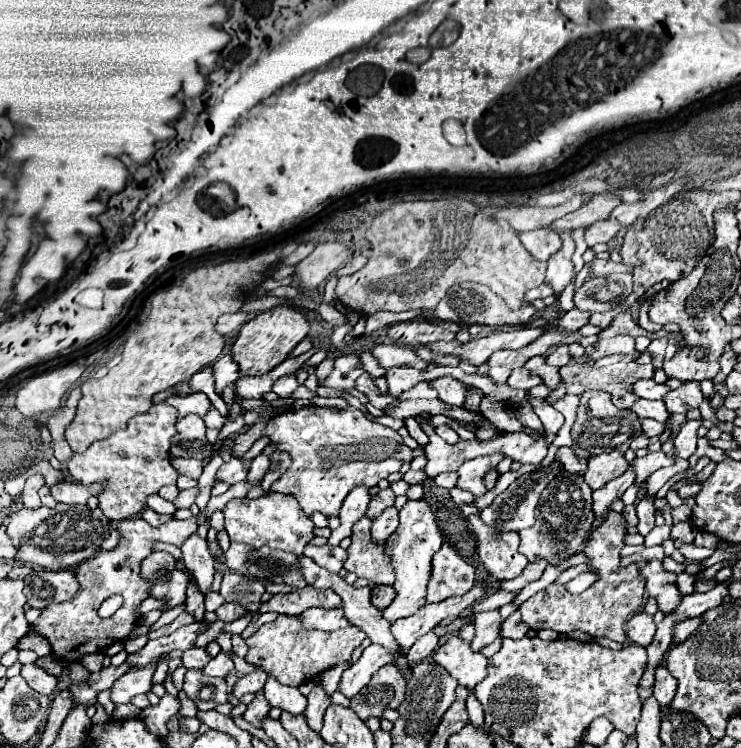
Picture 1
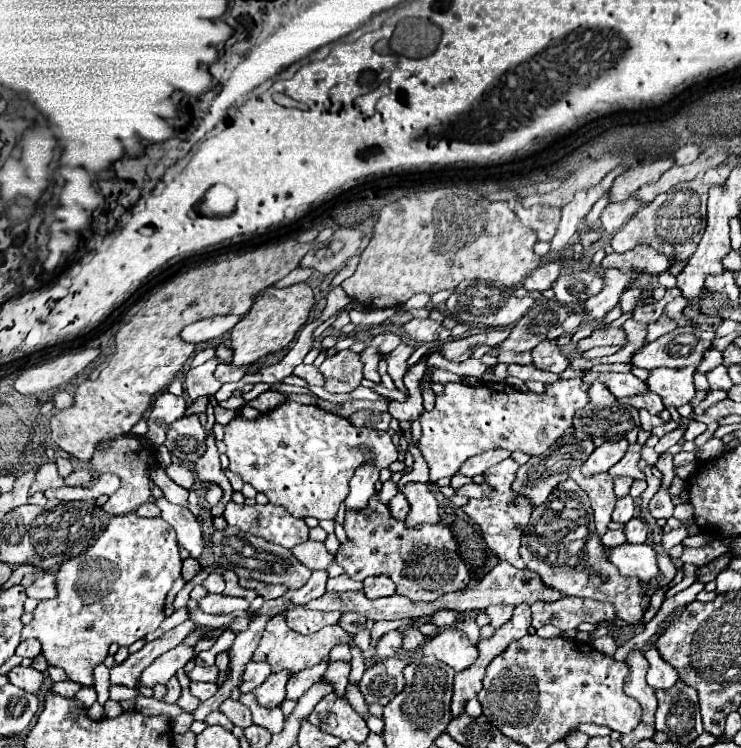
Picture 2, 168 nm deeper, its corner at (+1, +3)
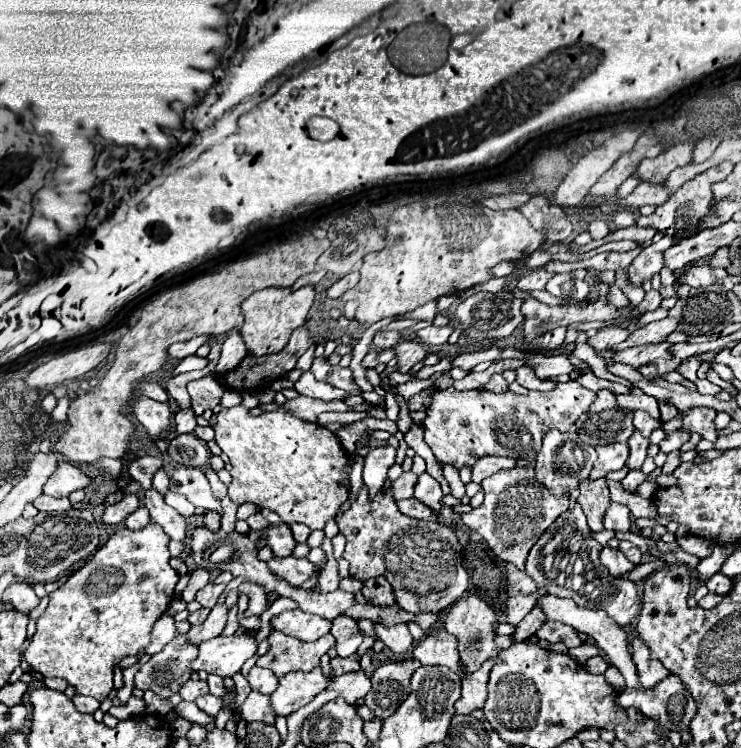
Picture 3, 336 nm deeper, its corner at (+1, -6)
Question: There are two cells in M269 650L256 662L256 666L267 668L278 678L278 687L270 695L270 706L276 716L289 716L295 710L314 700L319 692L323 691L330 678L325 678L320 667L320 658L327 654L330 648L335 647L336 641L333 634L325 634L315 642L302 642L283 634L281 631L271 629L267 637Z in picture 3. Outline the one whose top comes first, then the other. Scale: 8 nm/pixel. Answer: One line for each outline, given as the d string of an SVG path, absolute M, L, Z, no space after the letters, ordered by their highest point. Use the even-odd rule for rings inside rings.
M271 629L267 637L269 650L256 662L256 666L267 668L276 678L282 678L291 672L311 672L320 667L320 658L335 647L333 634L325 634L315 642L302 642Z
M321 667L311 672L291 672L278 679L278 687L270 695L270 706L276 716L289 716L295 710L314 700L330 683Z

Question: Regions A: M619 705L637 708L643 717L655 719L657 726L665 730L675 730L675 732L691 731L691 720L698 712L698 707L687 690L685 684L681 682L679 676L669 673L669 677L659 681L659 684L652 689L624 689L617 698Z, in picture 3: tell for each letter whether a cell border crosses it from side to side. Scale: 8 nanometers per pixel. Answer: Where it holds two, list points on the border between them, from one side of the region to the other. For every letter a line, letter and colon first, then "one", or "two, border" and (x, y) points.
A: one

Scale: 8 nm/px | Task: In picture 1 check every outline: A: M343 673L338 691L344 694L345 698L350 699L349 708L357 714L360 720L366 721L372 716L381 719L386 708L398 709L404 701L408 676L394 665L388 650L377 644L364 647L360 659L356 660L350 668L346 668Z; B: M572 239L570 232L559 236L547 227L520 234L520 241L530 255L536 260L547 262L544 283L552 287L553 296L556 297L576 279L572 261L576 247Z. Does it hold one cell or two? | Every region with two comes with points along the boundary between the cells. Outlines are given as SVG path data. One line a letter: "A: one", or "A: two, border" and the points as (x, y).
A: two, border (392, 663), (388, 662), (383, 665), (350, 699)
B: two, border (560, 236), (561, 247), (546, 261)

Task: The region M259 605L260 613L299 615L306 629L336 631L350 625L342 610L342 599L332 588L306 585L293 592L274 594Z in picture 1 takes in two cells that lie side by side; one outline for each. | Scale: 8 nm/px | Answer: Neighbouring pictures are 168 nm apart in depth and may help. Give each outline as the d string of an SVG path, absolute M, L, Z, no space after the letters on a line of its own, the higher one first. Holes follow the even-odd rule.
M306 585L293 589L293 592L274 594L270 600L259 604L259 612L277 612L287 615L300 615L311 607L326 609L342 607L342 599L332 588L316 588Z
M311 607L304 610L303 614L299 616L306 629L336 631L346 629L350 625L342 607L333 609Z

